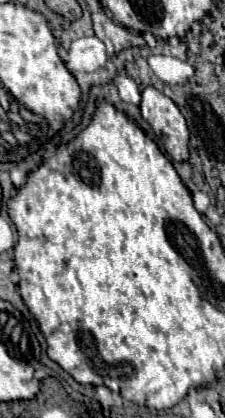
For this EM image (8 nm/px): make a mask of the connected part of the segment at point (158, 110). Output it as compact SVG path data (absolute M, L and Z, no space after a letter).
M148 86L142 90L140 110L142 118L150 124L158 140L164 144L168 156L176 162L186 162L190 134L178 106L168 96Z

